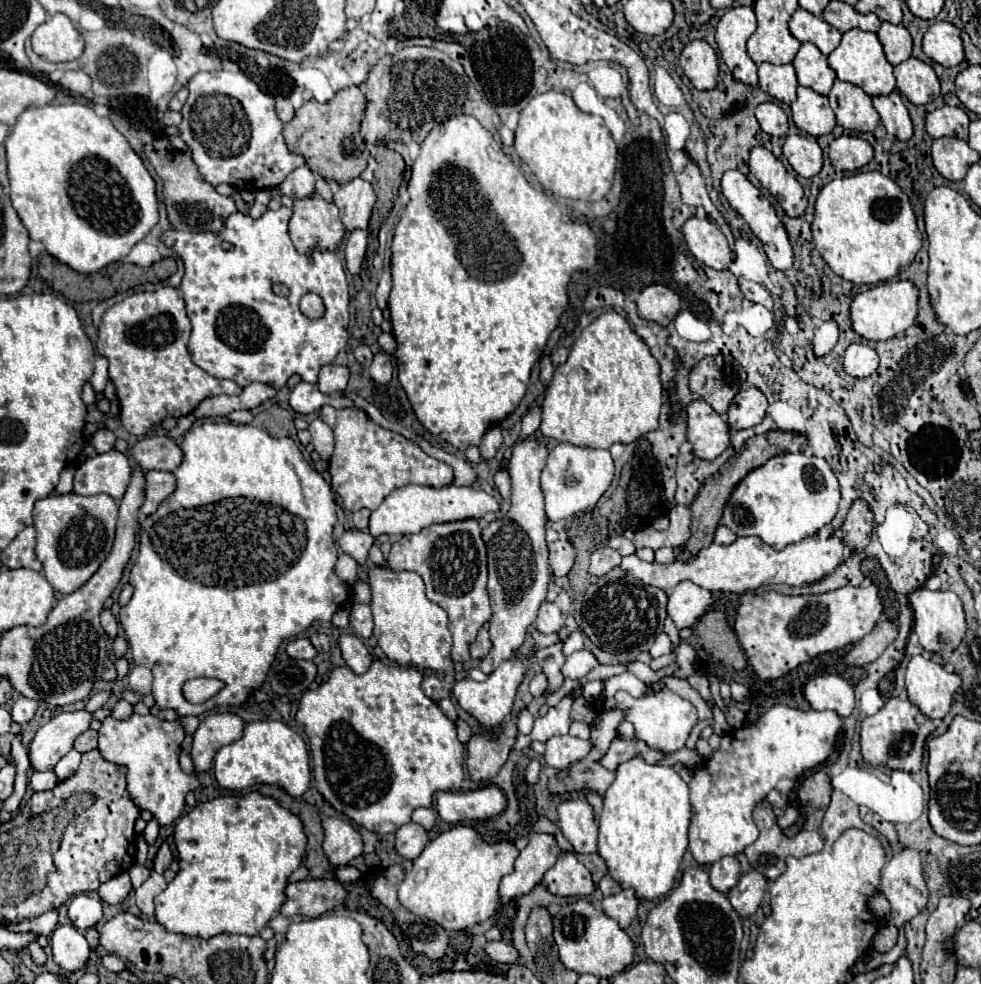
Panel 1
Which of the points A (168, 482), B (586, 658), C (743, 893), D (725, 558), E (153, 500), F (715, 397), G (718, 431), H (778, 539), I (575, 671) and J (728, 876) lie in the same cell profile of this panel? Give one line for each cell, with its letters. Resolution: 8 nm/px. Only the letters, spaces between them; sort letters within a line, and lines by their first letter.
A E
B I
C
D
F
G
H
J

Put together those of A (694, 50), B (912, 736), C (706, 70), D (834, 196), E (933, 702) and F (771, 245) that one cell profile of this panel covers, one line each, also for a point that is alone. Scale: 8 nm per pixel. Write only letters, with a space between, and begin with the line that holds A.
A C
B
D
E
F

